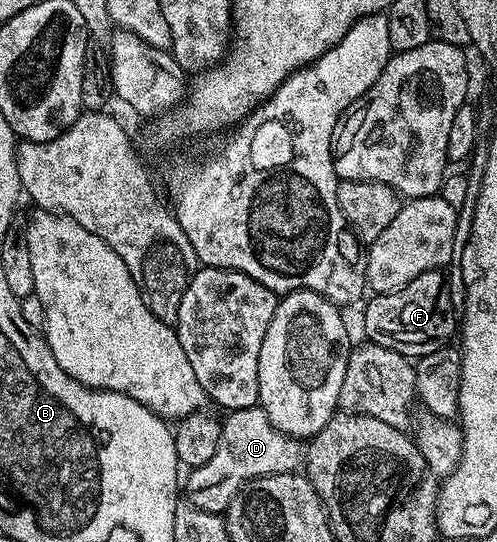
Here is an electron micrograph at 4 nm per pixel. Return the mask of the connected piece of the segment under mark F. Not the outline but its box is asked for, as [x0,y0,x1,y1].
[363,270,457,360]

